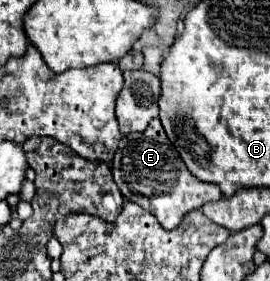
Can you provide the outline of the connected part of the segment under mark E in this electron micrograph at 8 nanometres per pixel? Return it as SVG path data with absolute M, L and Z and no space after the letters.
M153 119L153 123L149 123L143 133L129 133L121 139L119 149L111 161L111 173L121 195L153 213L163 229L175 229L185 213L223 197L217 185L203 183L189 173L175 147L169 143L159 119Z

